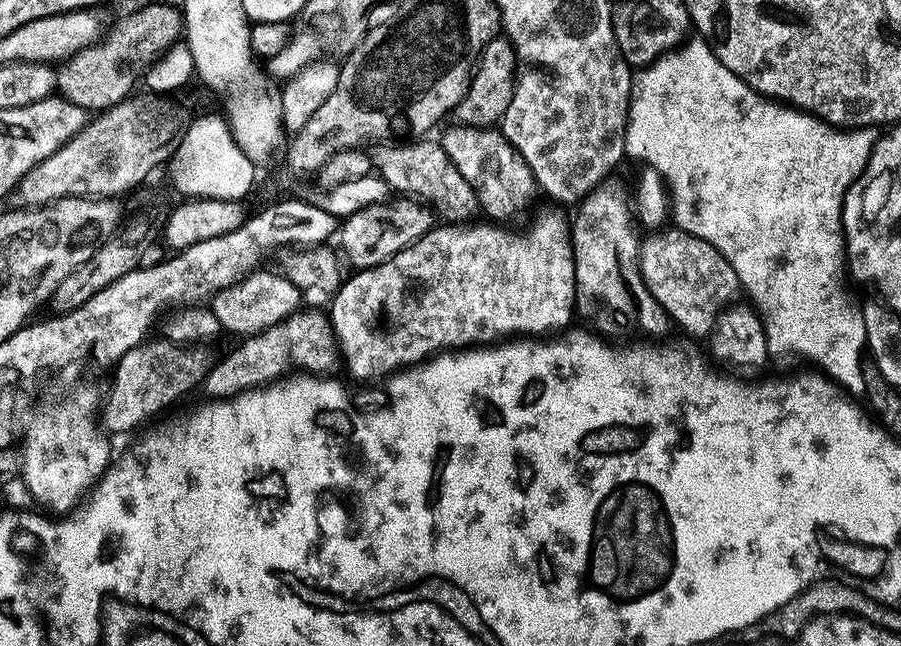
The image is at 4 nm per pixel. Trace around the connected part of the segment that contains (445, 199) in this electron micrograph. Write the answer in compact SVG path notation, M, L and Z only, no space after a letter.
M416 138L411 142L396 142L392 146L388 152L387 175L393 193L427 202L439 215L441 212L443 219L448 222L468 222L475 217L472 215L478 212L476 191L470 182L466 182L466 178L462 178L462 174L458 174L443 143L436 141L435 144L432 138Z

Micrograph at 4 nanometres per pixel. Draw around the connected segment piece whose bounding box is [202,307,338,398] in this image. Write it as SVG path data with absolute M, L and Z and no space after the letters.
M305 307L303 310L291 312L282 322L270 326L266 330L257 332L239 341L240 345L225 358L224 361L213 363L202 383L203 390L208 391L207 395L212 398L227 398L243 392L246 388L258 388L262 384L270 384L282 376L289 375L293 370L303 370L308 374L328 374L333 370L336 360L338 364L338 339L333 328L333 321L329 313L315 312L314 309Z

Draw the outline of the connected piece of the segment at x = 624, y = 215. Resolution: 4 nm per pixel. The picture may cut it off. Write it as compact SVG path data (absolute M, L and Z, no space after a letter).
M605 178L593 192L579 201L576 217L573 215L570 220L576 271L576 307L592 316L597 329L613 328L620 335L617 337L628 338L631 332L648 332L644 334L660 338L670 328L670 321L663 306L650 294L640 273L642 240L632 229L634 208L630 203L630 192L612 179Z

